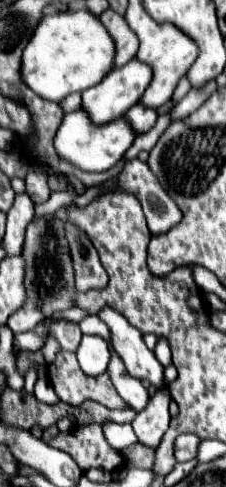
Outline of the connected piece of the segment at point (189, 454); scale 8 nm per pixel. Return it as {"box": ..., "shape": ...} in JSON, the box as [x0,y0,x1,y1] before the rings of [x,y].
{"box":[175,435,199,461],"shape":[[[179,435],[175,439],[175,459],[181,461],[191,461],[197,455],[197,445],[199,439],[195,435]]]}

